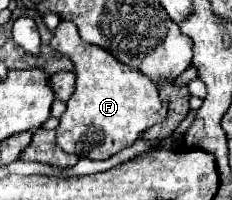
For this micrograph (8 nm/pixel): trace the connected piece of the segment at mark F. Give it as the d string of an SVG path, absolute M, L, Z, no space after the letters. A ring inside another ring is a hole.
M60 21L50 45L70 57L76 71L76 91L56 129L56 141L66 153L76 153L86 159L108 159L124 147L130 147L146 129L166 119L168 103L160 99L150 77L122 65L106 49L82 41L72 21Z

